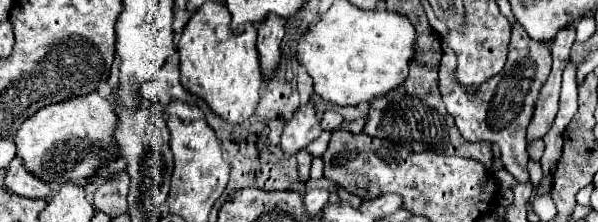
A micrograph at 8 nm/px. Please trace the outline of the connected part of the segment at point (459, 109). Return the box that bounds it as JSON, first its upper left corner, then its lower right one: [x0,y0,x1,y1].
[439,25,551,183]

